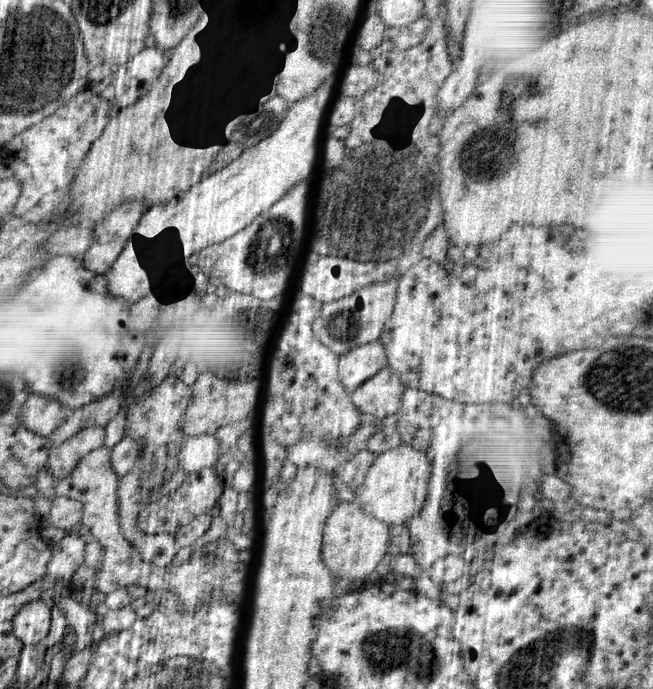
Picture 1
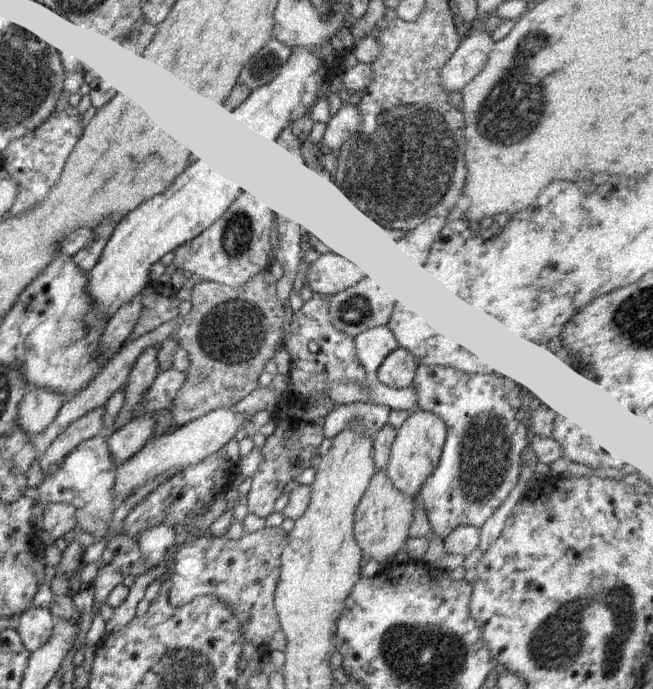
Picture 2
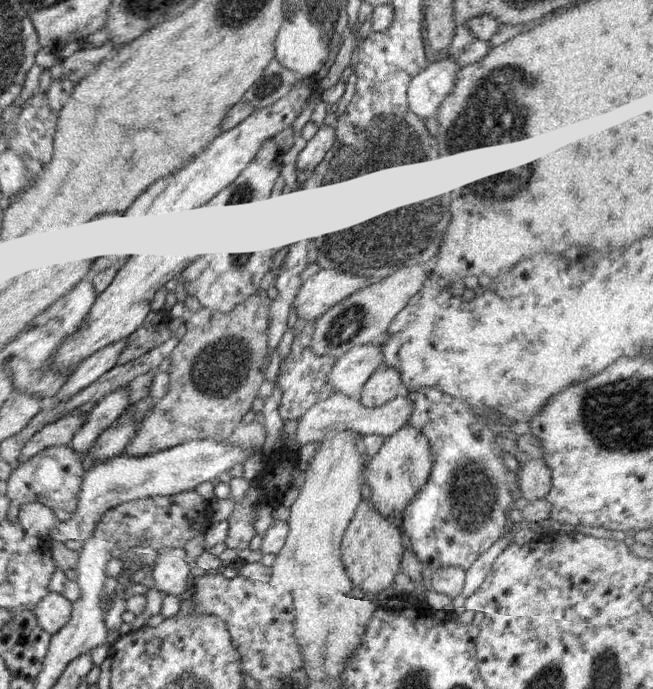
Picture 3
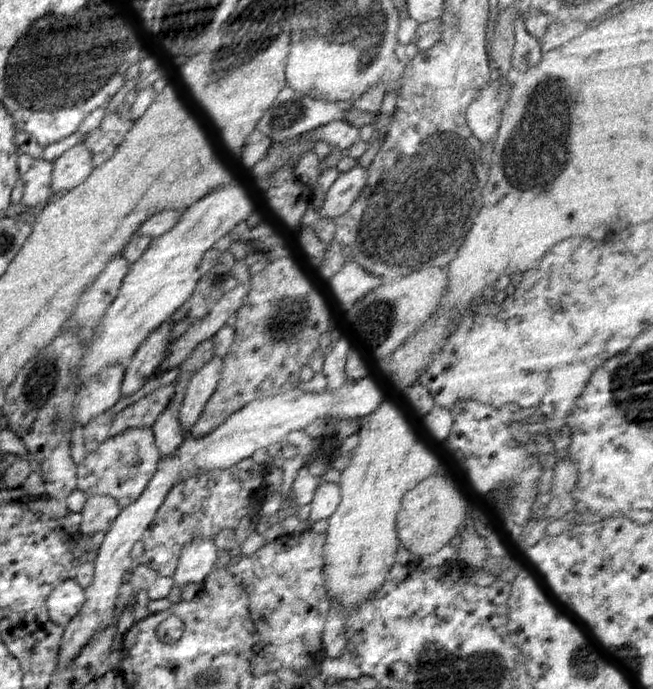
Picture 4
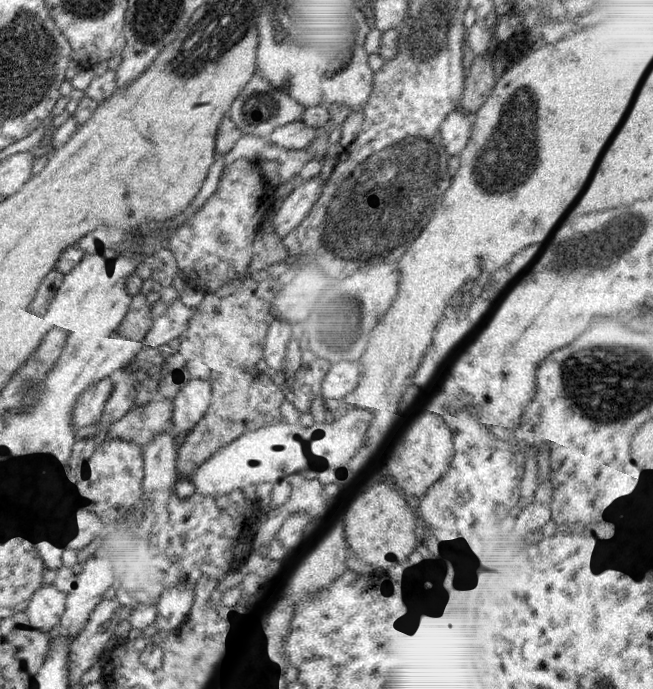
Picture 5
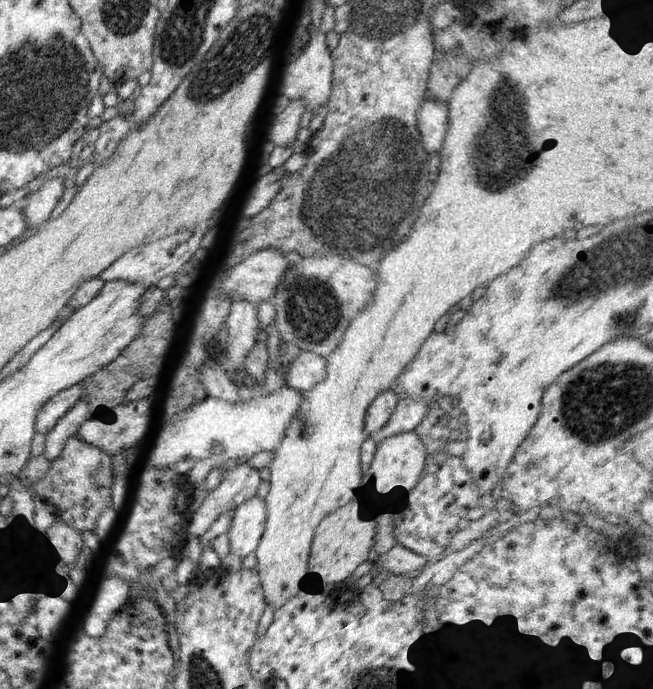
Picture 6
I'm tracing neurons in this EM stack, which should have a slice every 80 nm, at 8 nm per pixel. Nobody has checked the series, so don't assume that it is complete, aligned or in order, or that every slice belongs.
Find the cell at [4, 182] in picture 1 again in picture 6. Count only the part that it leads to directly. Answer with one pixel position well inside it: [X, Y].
[39, 208]

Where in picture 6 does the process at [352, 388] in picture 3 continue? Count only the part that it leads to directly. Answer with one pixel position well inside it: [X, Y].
[310, 367]

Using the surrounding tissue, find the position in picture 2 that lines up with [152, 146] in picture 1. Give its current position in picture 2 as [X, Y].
[128, 146]

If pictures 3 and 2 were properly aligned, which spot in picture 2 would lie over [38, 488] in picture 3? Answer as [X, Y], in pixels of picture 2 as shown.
[70, 488]

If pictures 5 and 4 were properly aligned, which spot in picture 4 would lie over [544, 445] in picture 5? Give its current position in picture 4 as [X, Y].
[559, 450]

